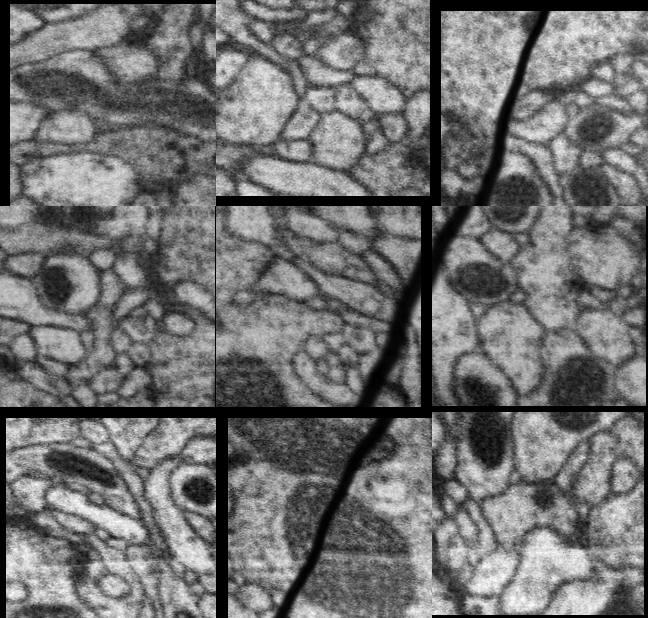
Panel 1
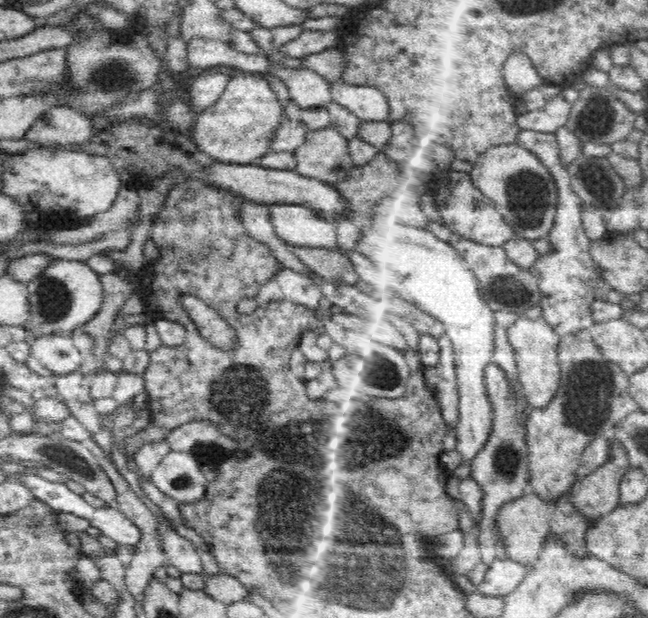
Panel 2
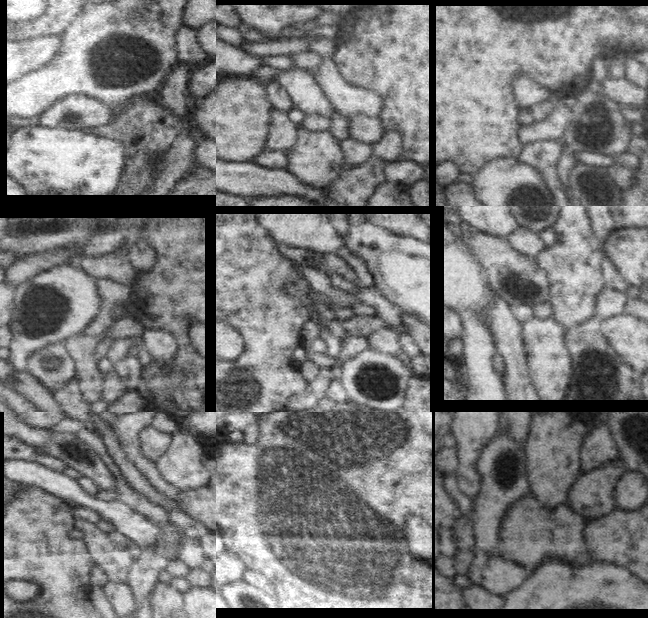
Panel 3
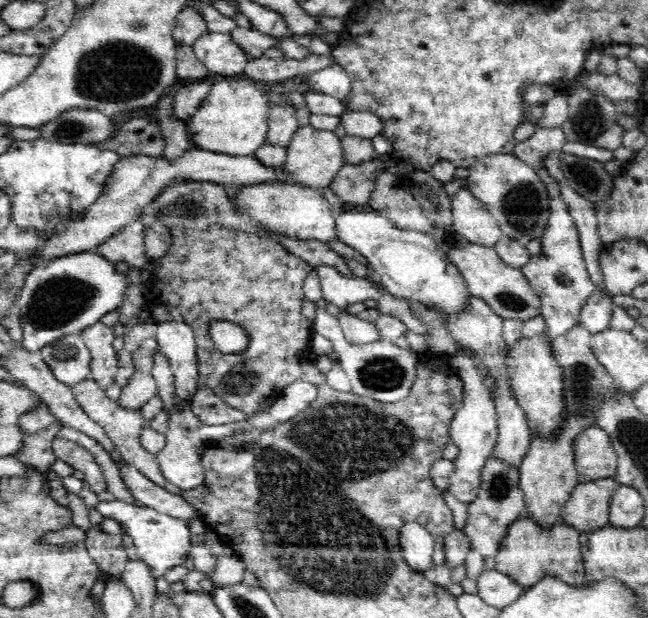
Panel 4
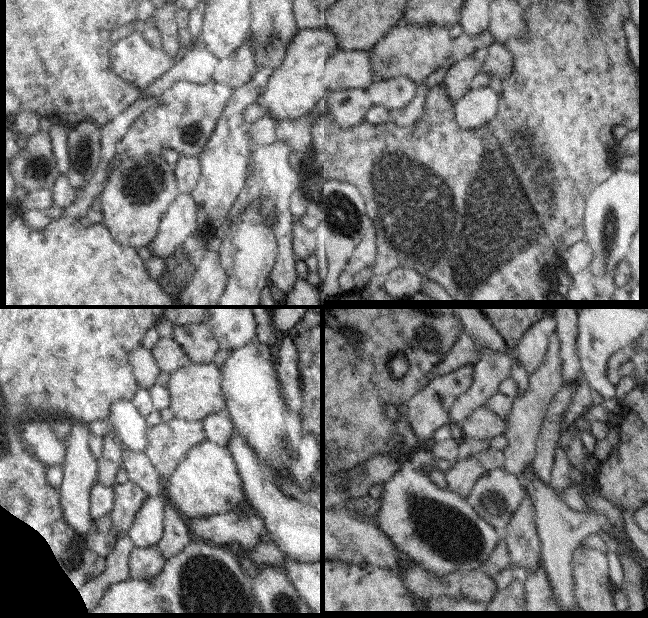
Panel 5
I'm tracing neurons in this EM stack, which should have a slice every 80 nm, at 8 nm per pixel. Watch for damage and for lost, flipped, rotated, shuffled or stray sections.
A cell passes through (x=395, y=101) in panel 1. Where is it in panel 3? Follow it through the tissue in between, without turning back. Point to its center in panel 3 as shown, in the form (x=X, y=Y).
(x=352, y=103)

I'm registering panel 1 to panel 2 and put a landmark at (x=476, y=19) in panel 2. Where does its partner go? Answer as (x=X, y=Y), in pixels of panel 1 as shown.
(x=495, y=40)

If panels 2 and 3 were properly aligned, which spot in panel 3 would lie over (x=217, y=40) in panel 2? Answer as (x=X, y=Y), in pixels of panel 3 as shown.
(x=216, y=40)

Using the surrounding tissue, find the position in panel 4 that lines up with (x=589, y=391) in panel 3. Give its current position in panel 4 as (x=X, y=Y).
(x=578, y=404)

